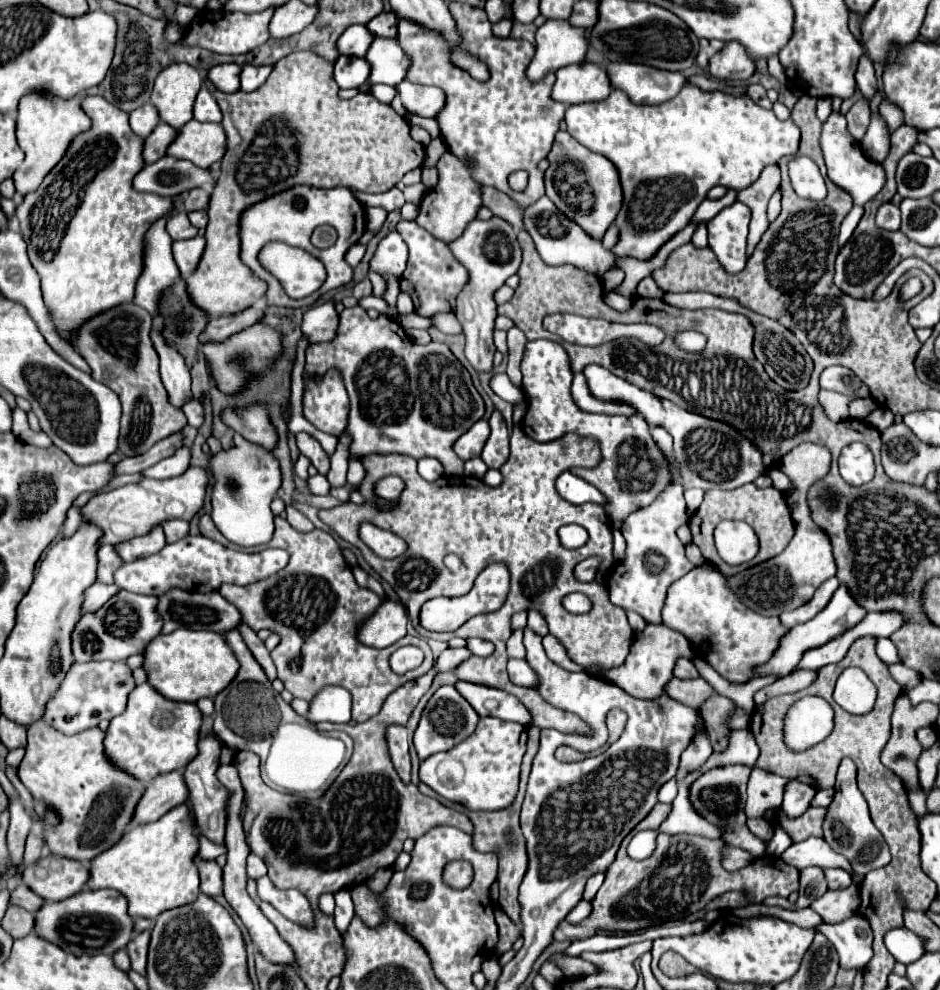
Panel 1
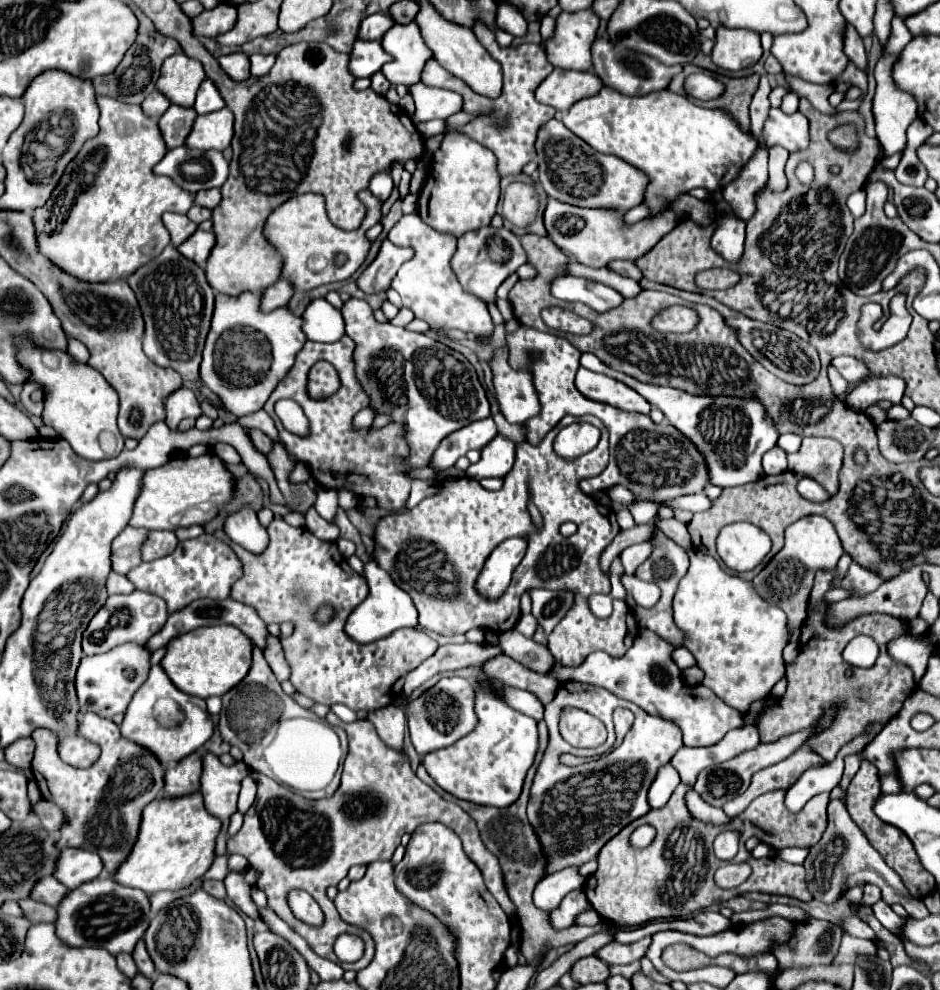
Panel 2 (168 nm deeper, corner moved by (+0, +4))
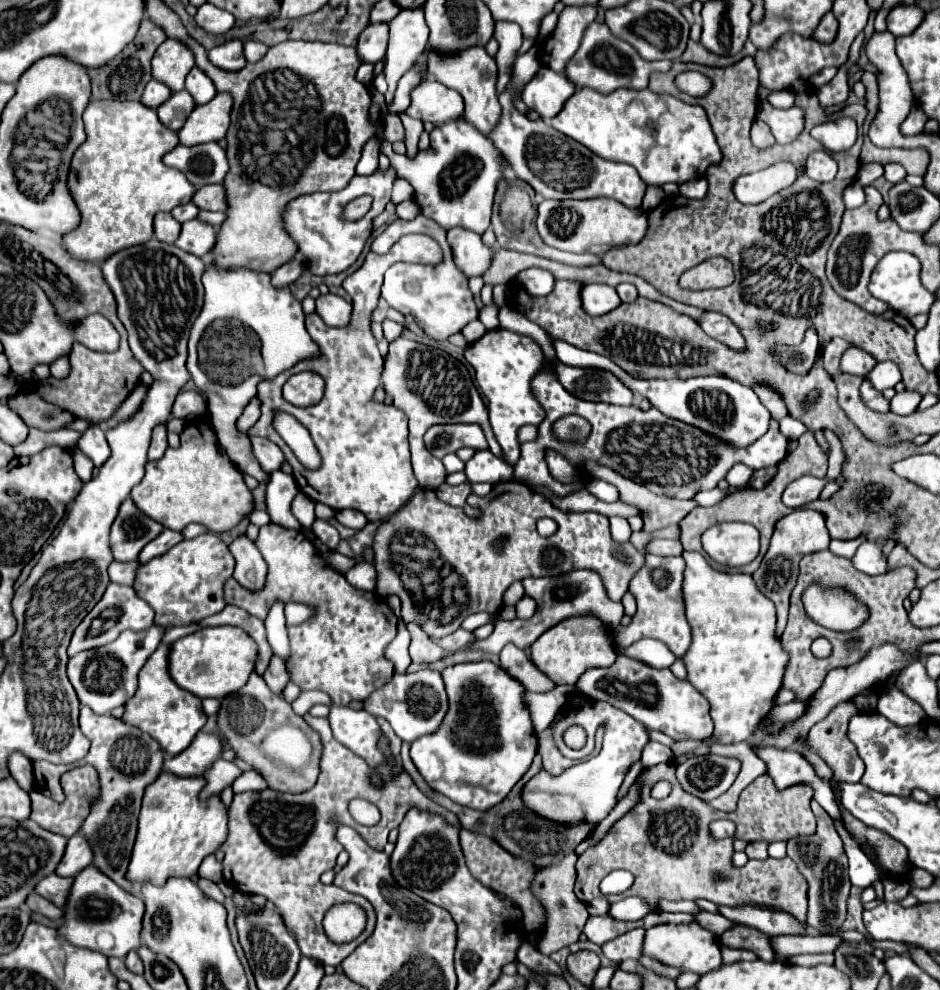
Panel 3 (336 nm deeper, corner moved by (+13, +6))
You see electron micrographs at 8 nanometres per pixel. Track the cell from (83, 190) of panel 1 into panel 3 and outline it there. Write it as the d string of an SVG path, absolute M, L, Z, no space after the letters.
M91 101L83 113L87 139L77 147L71 159L71 169L67 175L67 187L81 211L81 223L77 229L63 235L63 247L71 255L81 261L103 263L109 255L123 251L125 247L135 247L139 243L147 243L153 237L153 217L159 211L171 211L177 205L189 203L195 187L185 179L185 175L177 169L163 165L161 157L171 151L179 139L177 133L169 131L159 123L157 113L145 107L141 101L137 103L121 103L121 101Z

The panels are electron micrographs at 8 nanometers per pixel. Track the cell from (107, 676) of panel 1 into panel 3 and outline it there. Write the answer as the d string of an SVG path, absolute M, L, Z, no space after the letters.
M157 625L139 633L123 631L117 641L105 647L97 647L97 649L89 649L73 655L67 663L67 675L71 685L77 691L81 705L91 707L97 715L105 715L111 709L121 707L129 697L133 697L137 689L137 673L141 671L149 655L157 649L163 633L165 629Z

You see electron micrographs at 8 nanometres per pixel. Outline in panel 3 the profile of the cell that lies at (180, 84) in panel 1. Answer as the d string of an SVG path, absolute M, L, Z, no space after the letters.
M167 39L159 45L153 57L153 79L169 85L173 93L183 89L189 69L193 69L193 53L179 41Z

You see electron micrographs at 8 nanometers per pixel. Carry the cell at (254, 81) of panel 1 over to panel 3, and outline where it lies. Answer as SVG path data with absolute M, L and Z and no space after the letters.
M245 41L245 43L243 43L243 51L245 51L247 63L257 63L261 57L265 57L267 45L257 43L257 41Z

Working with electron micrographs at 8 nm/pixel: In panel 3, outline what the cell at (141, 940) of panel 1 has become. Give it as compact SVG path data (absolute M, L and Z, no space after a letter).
M129 951L129 953L127 953L125 965L127 965L127 969L133 971L133 973L143 973L143 963L141 963L137 951Z

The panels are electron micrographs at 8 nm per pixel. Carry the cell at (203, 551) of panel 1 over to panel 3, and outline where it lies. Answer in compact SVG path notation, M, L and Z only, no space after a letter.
M207 531L189 541L181 541L165 555L153 557L135 571L133 589L155 611L155 625L177 627L209 617L225 607L223 583L233 575L233 555L219 535Z

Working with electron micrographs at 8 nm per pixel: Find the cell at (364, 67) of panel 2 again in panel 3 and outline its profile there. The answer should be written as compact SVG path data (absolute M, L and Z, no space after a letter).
M373 23L369 25L357 41L357 55L363 63L377 63L383 59L389 39L387 23Z

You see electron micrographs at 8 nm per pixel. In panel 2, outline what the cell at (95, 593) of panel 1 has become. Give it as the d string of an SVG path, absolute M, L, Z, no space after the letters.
M116 571L110 573L108 577L108 593L114 595L114 593L132 593L136 587L130 583L130 579L126 575L120 575Z

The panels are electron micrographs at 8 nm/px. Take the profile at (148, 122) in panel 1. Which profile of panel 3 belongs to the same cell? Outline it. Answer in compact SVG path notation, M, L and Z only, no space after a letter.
M151 79L151 81L147 83L147 87L145 87L143 95L141 95L141 103L143 103L145 107L157 109L163 101L167 101L167 99L169 99L169 95L171 95L171 91L169 91L169 87L167 87L167 85L157 83L155 79Z

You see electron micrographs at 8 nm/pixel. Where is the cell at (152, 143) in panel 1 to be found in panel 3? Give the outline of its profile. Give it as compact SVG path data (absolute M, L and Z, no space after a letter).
M179 91L179 93L173 93L161 107L157 107L157 115L165 127L177 133L185 125L193 109L195 109L195 103L191 95L187 91Z

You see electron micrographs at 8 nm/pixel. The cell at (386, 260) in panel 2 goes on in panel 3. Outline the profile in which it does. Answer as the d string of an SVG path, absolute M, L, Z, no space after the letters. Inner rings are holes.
M403 235L387 255L369 253L359 271L351 273L343 281L343 289L353 299L353 323L343 329L331 329L323 323L323 319L313 313L307 317L305 325L309 335L321 347L321 355L317 359L303 359L291 369L277 375L277 379L265 379L259 383L259 401L261 401L261 417L255 427L249 429L249 435L259 435L271 439L281 447L285 459L293 467L293 477L299 489L313 501L325 503L331 509L357 509L365 513L369 521L383 521L401 509L409 497L417 489L417 479L411 469L409 459L409 443L407 443L407 417L403 411L383 405L371 403L375 389L379 387L383 359L377 349L377 341L371 333L371 311L377 307L379 289L383 283L383 273L389 265L397 261L407 263L439 263L441 249L427 235ZM299 371L315 371L325 379L325 395L321 403L313 407L295 407L283 399L281 387L285 381ZM273 411L287 411L295 415L311 433L311 439L321 455L319 469L307 469L299 463L295 453L287 447L285 441L271 427Z

